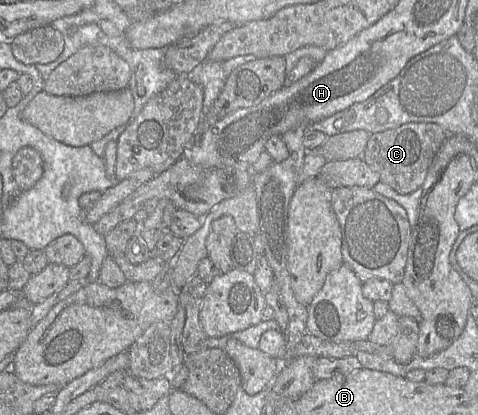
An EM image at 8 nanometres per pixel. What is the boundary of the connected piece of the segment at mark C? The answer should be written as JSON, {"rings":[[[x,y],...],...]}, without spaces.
{"rings":[[[406,123],[395,129],[371,134],[362,159],[372,170],[379,173],[381,182],[399,194],[409,194],[422,186],[432,159],[447,135],[447,132],[435,123]]]}

